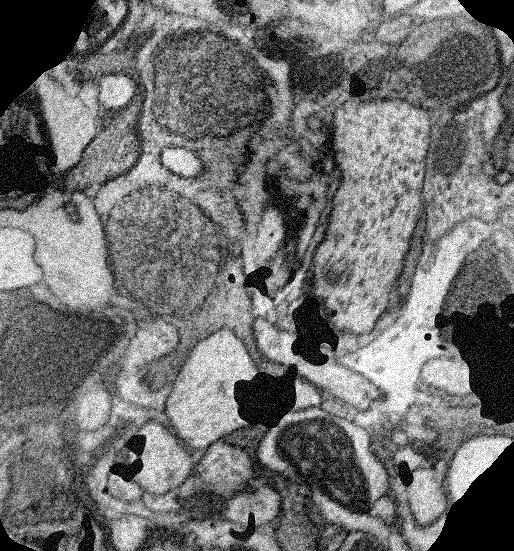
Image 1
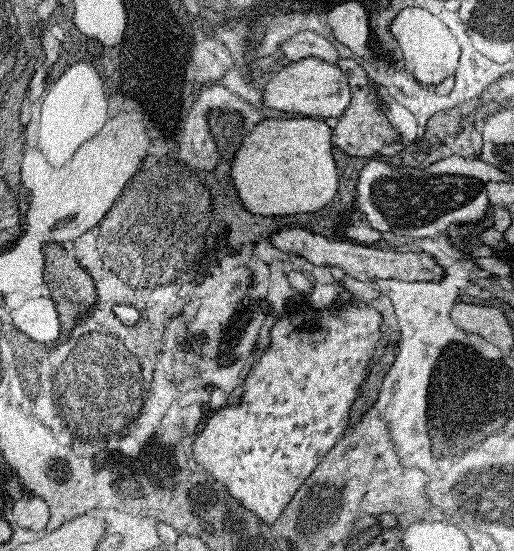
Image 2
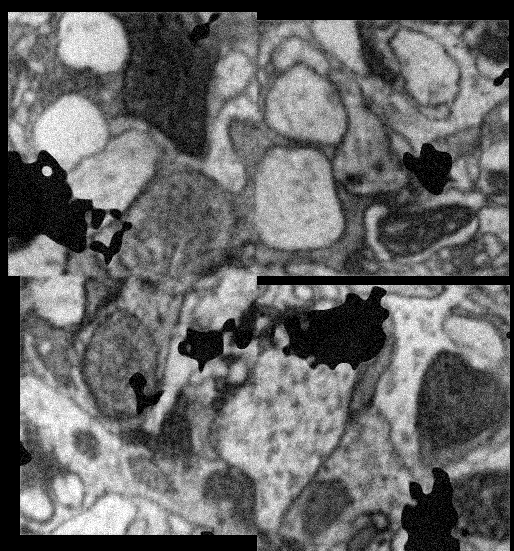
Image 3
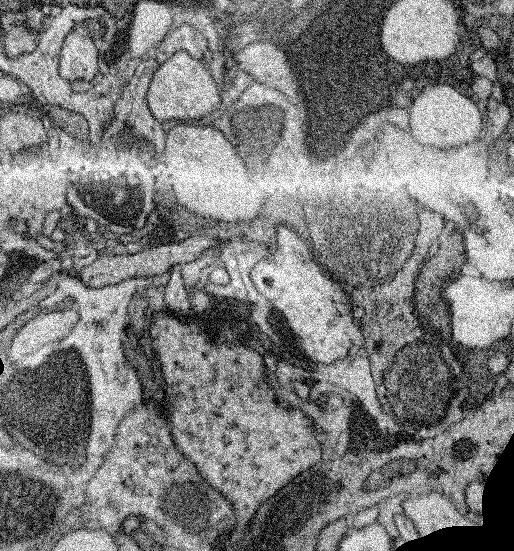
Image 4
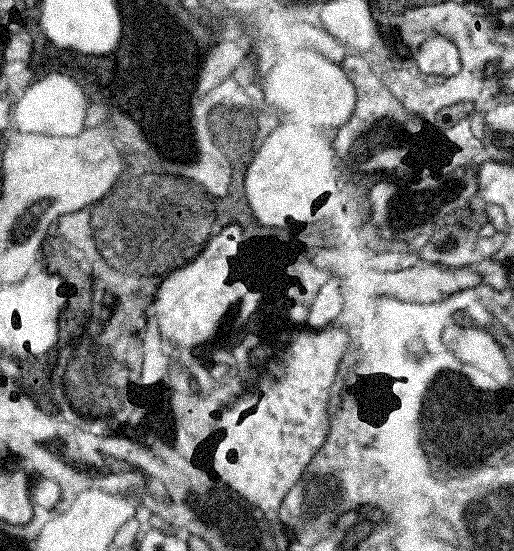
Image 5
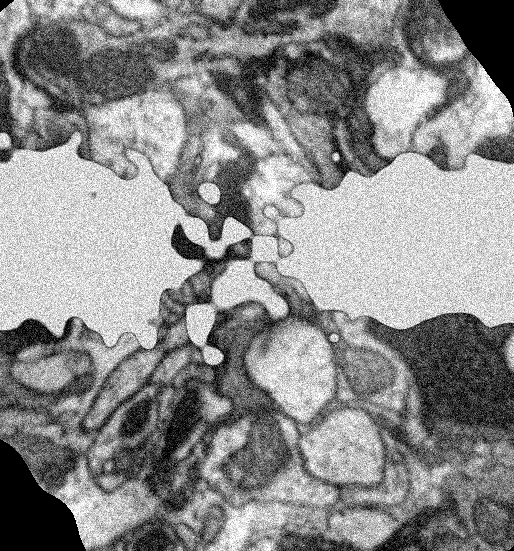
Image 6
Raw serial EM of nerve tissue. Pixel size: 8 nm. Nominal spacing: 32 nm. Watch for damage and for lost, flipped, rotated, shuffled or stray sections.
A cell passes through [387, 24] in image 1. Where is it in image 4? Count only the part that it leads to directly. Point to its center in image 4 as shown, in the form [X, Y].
[328, 544]

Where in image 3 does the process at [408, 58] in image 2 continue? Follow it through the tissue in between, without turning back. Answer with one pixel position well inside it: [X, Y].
[430, 75]

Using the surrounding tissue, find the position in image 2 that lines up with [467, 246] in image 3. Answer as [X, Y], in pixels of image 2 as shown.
[476, 220]

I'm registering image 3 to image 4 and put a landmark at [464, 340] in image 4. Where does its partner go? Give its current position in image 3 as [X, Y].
[75, 322]

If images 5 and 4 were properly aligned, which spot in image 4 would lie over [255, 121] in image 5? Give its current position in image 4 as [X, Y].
[232, 122]

